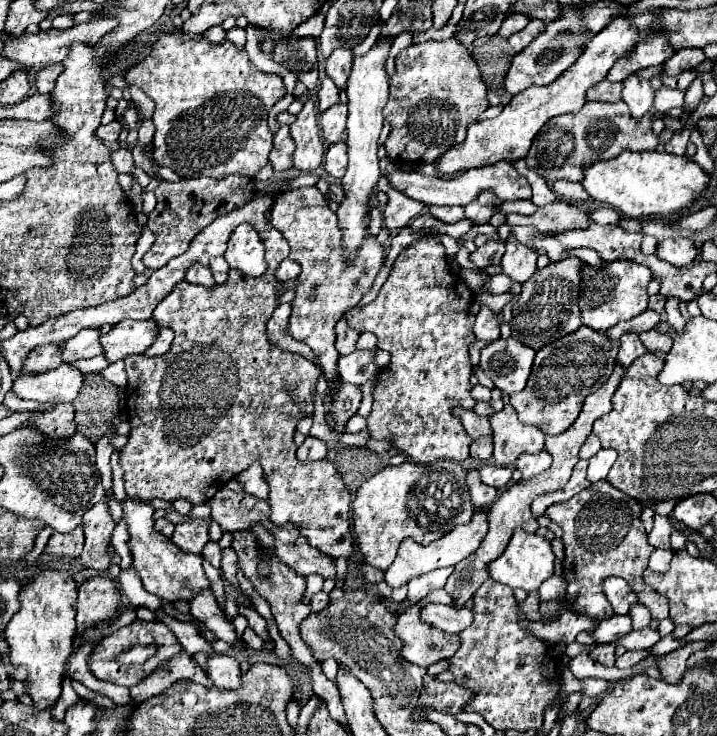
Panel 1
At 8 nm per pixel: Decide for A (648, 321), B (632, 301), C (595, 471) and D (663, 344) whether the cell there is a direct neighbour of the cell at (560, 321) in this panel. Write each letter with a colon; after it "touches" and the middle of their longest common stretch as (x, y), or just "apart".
A: apart
B: touches (578, 294)
C: apart
D: apart

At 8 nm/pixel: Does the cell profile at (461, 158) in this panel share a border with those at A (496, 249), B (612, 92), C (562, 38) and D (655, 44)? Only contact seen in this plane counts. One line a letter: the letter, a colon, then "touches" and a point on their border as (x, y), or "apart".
A: apart
B: touches (591, 86)
C: touches (554, 80)
D: touches (621, 57)

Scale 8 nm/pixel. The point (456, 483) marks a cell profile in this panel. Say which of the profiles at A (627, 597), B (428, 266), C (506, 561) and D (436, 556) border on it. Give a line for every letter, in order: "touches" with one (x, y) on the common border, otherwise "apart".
A: apart
B: touches (434, 462)
C: apart
D: touches (430, 542)

